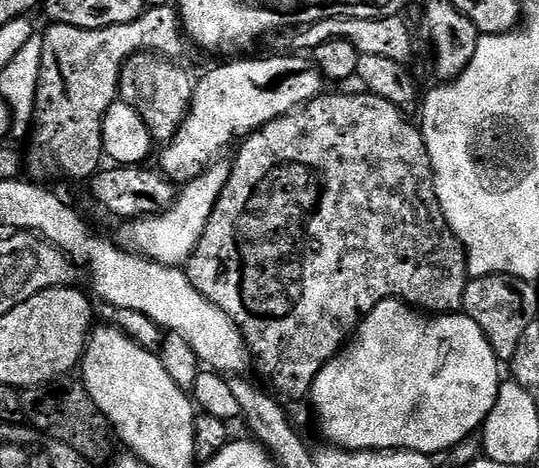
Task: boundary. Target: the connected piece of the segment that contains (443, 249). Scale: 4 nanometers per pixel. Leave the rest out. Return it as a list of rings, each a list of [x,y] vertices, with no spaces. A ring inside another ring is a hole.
[[[359,94],[319,95],[247,136],[239,144],[241,147],[236,160],[231,160],[228,180],[214,205],[214,213],[210,213],[210,221],[186,264],[189,281],[198,289],[198,293],[202,293],[202,297],[206,297],[232,319],[242,333],[254,367],[266,378],[272,379],[273,385],[284,395],[307,396],[318,373],[359,328],[361,318],[383,299],[403,299],[425,313],[456,313],[464,306],[464,294],[470,278],[468,259],[464,256],[464,246],[442,213],[423,130],[417,124],[415,127],[409,116],[390,105],[390,101],[382,101],[382,97],[377,95]]]

